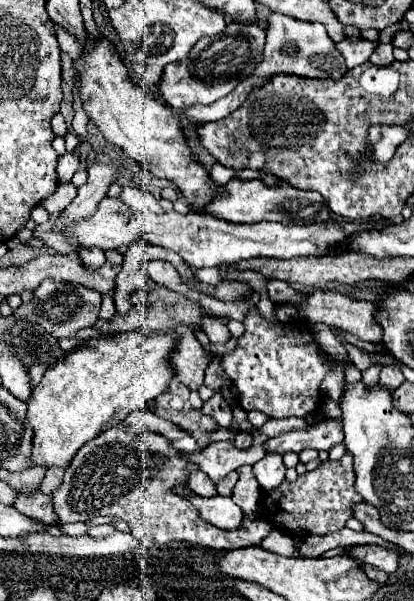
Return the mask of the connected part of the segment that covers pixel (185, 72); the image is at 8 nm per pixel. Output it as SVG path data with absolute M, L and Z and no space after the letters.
M228 23L226 29L216 37L200 39L186 59L166 65L156 87L162 93L164 101L174 109L184 111L194 103L210 105L220 97L226 97L242 79L252 75L256 65L262 61L264 39L266 33L260 25Z

